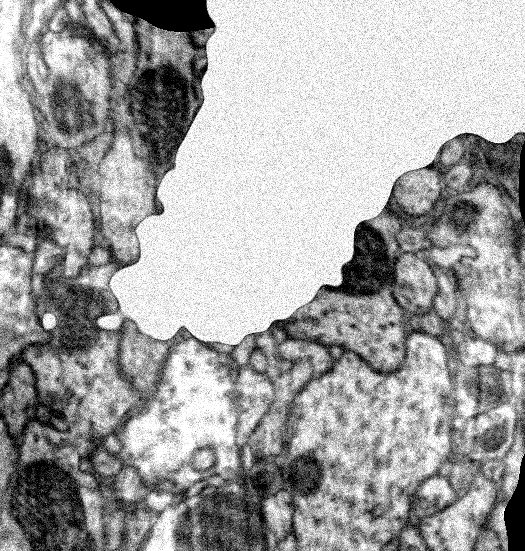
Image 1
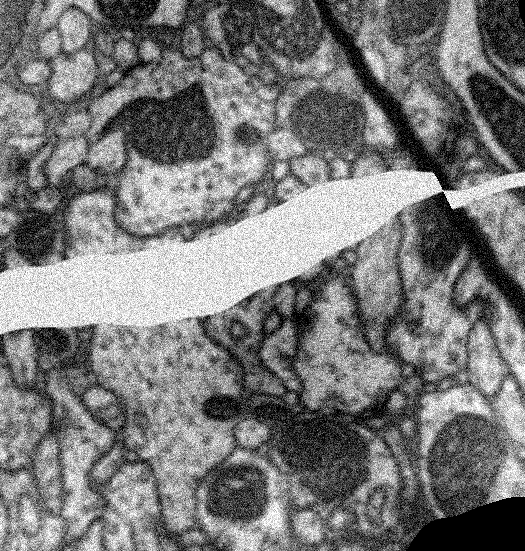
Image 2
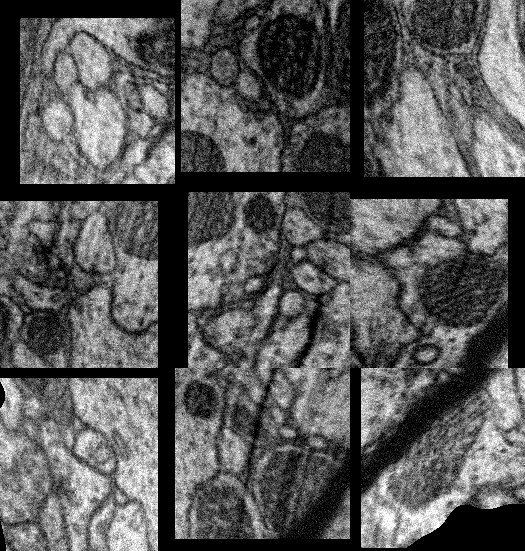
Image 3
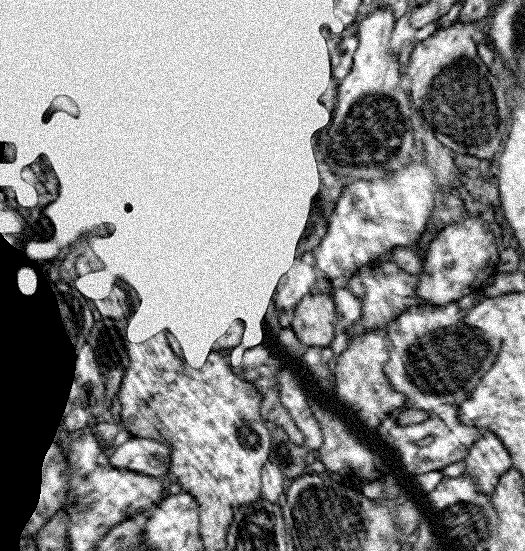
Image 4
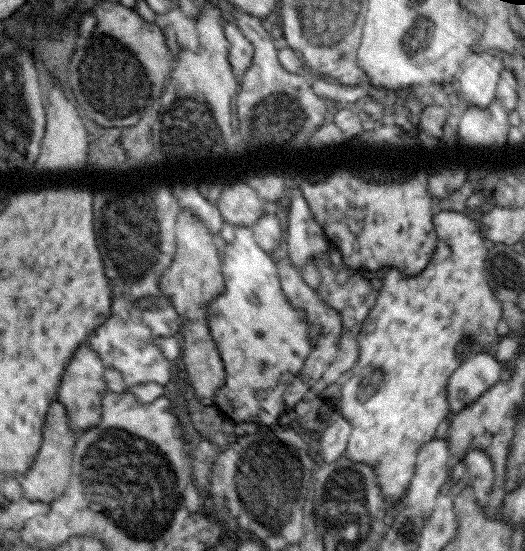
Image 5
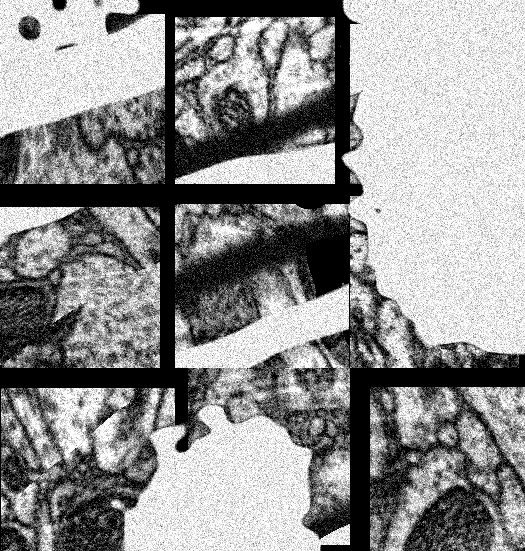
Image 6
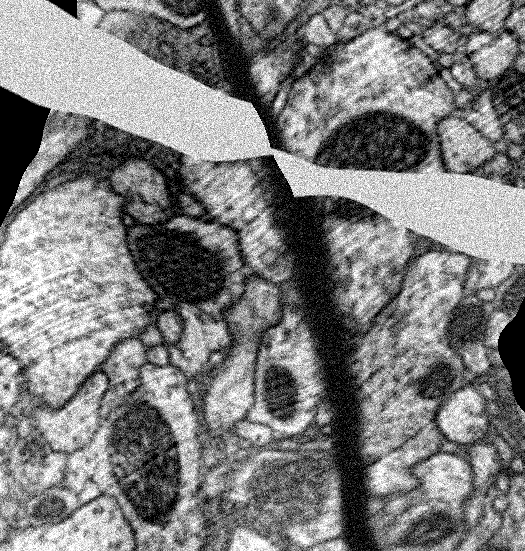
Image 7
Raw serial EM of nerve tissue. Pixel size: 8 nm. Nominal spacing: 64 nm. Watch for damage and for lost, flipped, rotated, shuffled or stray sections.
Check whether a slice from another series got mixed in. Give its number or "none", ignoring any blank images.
none

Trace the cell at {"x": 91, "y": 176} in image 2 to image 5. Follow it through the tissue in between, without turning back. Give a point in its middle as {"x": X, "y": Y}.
{"x": 456, "y": 204}

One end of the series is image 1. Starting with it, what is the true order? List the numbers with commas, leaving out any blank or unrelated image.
1, 2, 3, 4, 5, 6, 7

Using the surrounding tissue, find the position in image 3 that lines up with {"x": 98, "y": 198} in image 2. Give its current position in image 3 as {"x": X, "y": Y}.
{"x": 97, "y": 300}

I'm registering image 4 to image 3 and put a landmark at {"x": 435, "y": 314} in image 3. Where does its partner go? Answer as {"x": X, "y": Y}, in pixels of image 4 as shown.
{"x": 420, "y": 380}

